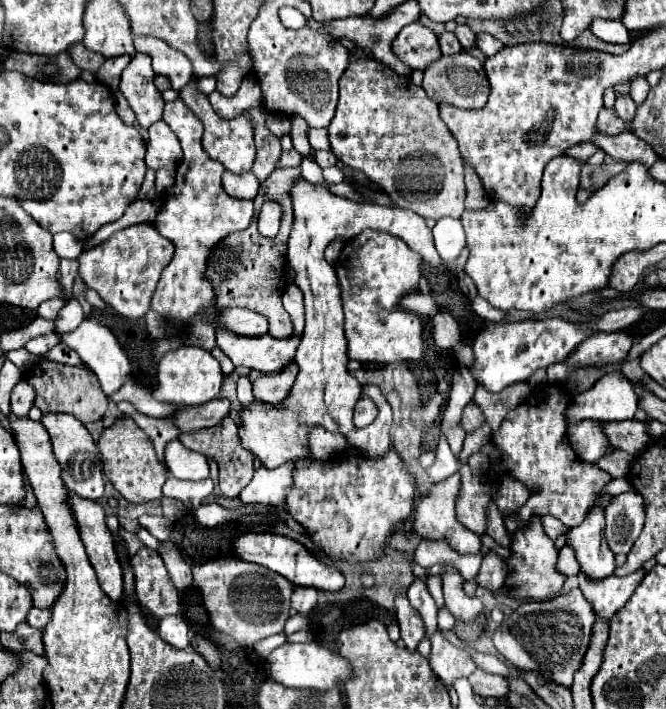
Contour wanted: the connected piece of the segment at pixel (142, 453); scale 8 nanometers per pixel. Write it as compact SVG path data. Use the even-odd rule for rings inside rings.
M128 417L118 419L112 427L104 429L98 439L98 449L102 455L104 475L110 479L114 489L132 503L146 503L146 501L159 500L163 506L163 514L170 520L179 519L186 513L184 504L176 499L168 498L162 494L162 486L166 481L166 469L160 465L154 453L154 445L148 435Z

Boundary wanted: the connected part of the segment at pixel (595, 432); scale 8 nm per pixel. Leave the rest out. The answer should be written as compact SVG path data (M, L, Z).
M582 421L582 425L570 425L568 441L574 453L586 463L602 459L606 453L606 445L608 445L596 421Z

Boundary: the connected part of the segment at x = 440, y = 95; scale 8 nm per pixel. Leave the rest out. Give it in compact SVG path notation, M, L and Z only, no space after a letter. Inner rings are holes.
M462 51L456 53L452 57L442 55L438 61L434 61L432 65L428 65L424 69L424 79L422 79L422 89L428 93L428 97L436 103L448 101L454 107L462 107L462 109L478 109L482 105L486 105L488 101L488 93L490 93L490 85L486 81L486 73L482 69L482 63L472 57L470 53Z

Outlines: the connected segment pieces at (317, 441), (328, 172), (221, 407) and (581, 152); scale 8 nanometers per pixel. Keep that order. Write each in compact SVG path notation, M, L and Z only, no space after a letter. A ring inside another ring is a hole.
M321 426L310 431L310 449L312 449L314 459L328 461L334 453L342 451L342 447L346 445L348 445L346 437L332 433Z
M334 165L334 167L326 167L324 171L322 171L322 175L324 175L324 181L328 183L328 185L334 185L334 183L342 183L344 181L344 175L342 175L342 171Z
M214 399L206 405L200 405L198 409L188 409L188 413L174 413L170 419L176 429L188 433L216 427L228 415L228 409L230 409L228 399Z
M576 145L576 147L570 147L564 155L568 155L568 157L572 157L572 159L578 159L580 163L586 163L594 153L596 153L598 149L594 147L594 145Z

